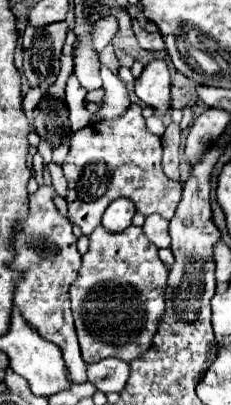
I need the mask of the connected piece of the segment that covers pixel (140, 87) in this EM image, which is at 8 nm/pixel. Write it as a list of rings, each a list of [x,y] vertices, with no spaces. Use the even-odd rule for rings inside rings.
[[[154,59],[144,67],[136,79],[136,95],[158,111],[170,107],[170,69],[164,59]]]

